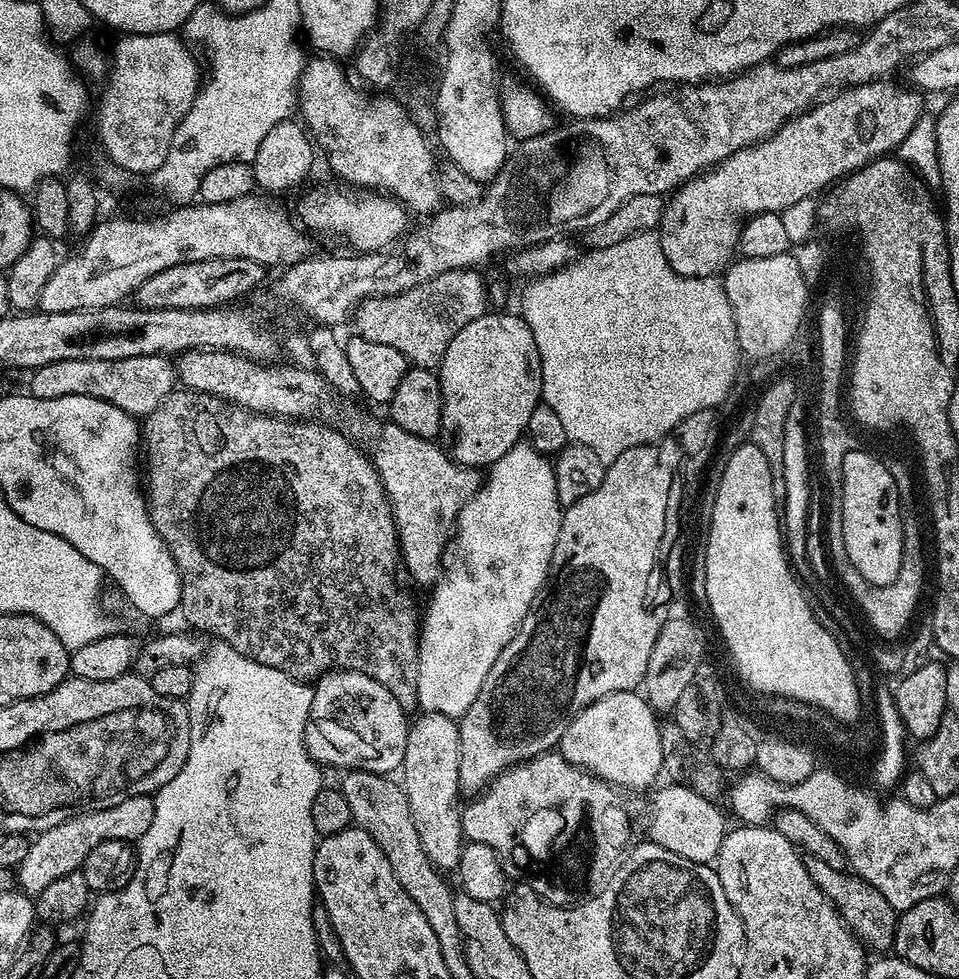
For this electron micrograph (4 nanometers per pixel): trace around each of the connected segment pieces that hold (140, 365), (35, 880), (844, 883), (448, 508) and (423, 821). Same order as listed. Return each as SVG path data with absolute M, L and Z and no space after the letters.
M167 355L135 356L121 360L67 360L50 362L35 369L28 380L27 391L34 398L66 398L70 394L98 398L143 418L155 410L177 387L178 377L173 361Z
M151 795L131 796L118 802L118 806L79 812L66 822L39 833L29 843L26 858L18 866L19 891L35 898L42 890L46 890L46 886L50 886L50 882L54 882L54 878L83 869L86 854L90 854L90 850L103 840L139 841L140 836L150 830L150 822L154 822L155 805Z
M802 854L803 865L806 874L813 879L814 884L818 886L829 901L831 901L841 919L855 934L857 940L860 941L867 949L876 949L876 952L884 952L893 947L893 938L896 933L896 922L898 914L886 898L878 890L874 890L866 881L861 879L855 873L846 870L835 870L826 862L819 861L813 855Z
M352 416L348 424L365 436L363 451L376 467L384 493L392 503L403 567L408 567L409 574L418 583L435 584L458 514L464 503L480 489L481 473L457 464L439 443L418 438L391 422L375 426L364 416Z
M424 712L417 720L411 721L406 738L406 754L402 765L404 780L402 787L410 802L410 818L414 818L414 830L418 830L418 838L422 842L422 850L426 850L426 858L441 873L455 873L460 867L460 855L466 843L460 830L461 809L455 808L456 796L461 795L458 778L458 762L460 761L460 726L453 717L437 712Z

